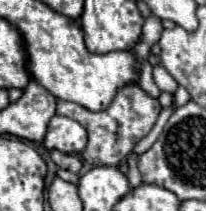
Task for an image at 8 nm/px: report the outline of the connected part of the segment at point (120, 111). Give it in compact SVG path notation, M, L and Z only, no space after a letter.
M138 84L136 86L122 86L112 104L100 112L92 112L80 104L56 100L56 114L68 116L76 122L80 122L88 132L88 146L82 152L82 160L92 166L118 166L120 160L124 160L138 140L142 140L154 126L162 106L158 100L150 98Z

